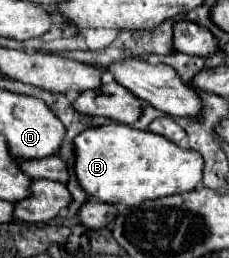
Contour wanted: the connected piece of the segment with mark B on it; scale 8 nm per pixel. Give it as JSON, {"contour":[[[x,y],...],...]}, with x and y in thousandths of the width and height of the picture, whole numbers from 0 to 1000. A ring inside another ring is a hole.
{"contour":[[[533,477],[358,508],[323,539],[323,593],[323,671],[349,725],[393,764],[480,795],[594,802],[646,771],[847,740],[882,709],[882,609],[856,585],[795,578],[664,508],[603,508]]]}

